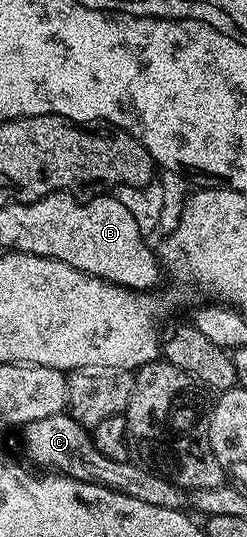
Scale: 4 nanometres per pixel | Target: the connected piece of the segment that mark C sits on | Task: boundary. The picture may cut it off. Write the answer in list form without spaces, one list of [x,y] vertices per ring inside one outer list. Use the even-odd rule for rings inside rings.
[[[66,412],[30,422],[28,426],[22,427],[21,434],[23,434],[23,450],[28,458],[26,461],[36,462],[39,465],[36,467],[44,471],[68,474],[77,482],[92,482],[105,487],[106,490],[115,490],[119,494],[133,496],[133,500],[145,500],[145,504],[153,504],[157,508],[177,511],[184,509],[185,494],[182,489],[146,473],[143,467],[134,461],[122,462],[109,460],[109,456],[101,456],[101,452],[97,452],[94,437],[89,433],[88,427],[73,420]]]

